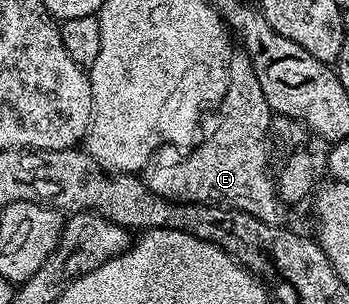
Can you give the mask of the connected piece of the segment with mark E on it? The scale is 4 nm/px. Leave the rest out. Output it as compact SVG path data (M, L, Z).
M234 51L229 57L229 85L219 108L225 111L225 117L214 126L213 133L190 156L185 156L174 164L150 163L143 172L145 185L152 192L158 192L163 198L176 200L179 204L228 206L261 220L269 220L277 204L279 205L275 176L272 171L269 173L269 152L265 149L265 140L267 144L271 136L271 113L267 98L263 98L263 90L259 90L259 78L255 78L255 70L244 51Z

